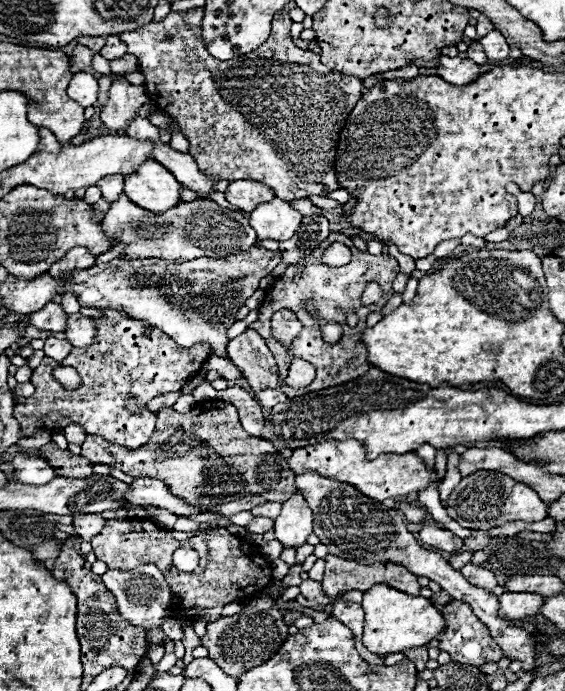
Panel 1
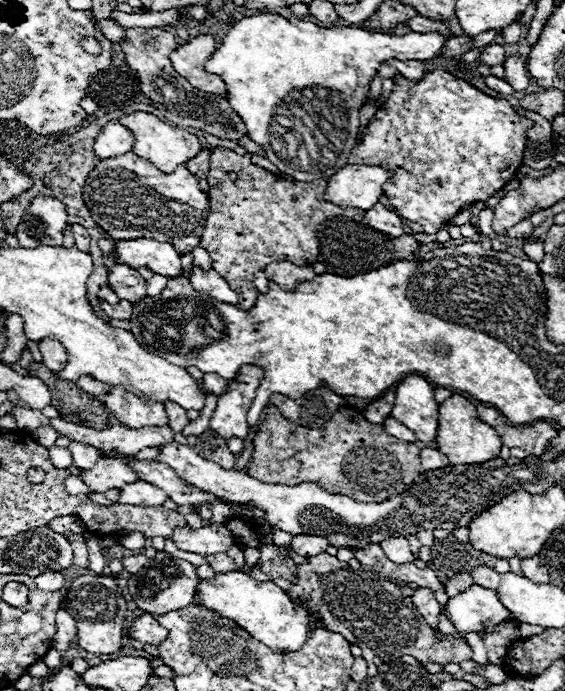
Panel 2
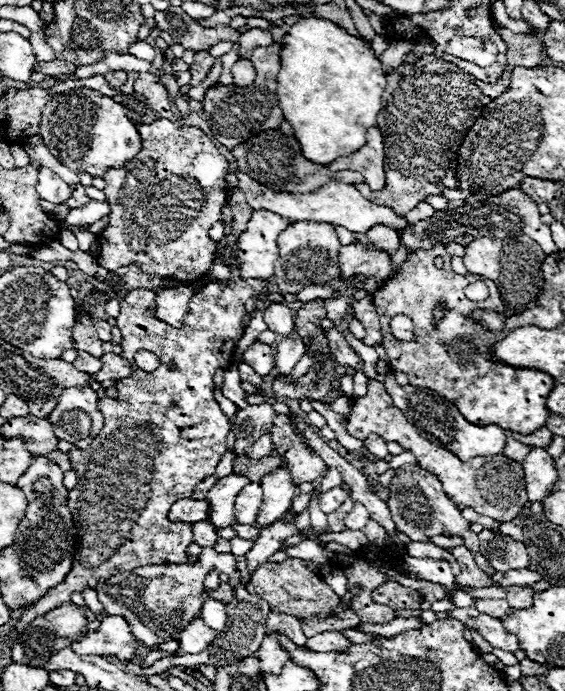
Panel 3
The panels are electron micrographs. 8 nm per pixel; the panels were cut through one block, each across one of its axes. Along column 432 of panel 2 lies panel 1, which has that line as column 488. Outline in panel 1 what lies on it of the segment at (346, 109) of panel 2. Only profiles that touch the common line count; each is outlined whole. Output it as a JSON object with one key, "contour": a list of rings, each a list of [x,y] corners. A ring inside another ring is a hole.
{"contour":[[[492,30],[488,36],[480,38],[478,42],[484,46],[484,52],[486,52],[486,56],[490,60],[504,60],[510,54],[510,46],[508,46],[506,38],[498,30]]]}

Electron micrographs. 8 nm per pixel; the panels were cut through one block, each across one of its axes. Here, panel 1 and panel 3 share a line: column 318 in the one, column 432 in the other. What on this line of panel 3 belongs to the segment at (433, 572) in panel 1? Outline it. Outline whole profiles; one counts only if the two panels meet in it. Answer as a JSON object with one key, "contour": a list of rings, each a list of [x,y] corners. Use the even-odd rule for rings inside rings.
{"contour":[[[404,464],[404,466],[396,468],[396,476],[392,478],[392,486],[402,486],[402,488],[388,488],[390,516],[392,516],[392,520],[400,532],[404,532],[412,542],[428,542],[432,536],[438,536],[438,534],[450,536],[450,538],[458,536],[458,538],[462,538],[464,546],[472,552],[476,564],[486,574],[494,574],[490,562],[480,554],[478,534],[470,532],[468,522],[462,518],[462,512],[458,510],[456,504],[452,504],[448,500],[440,480],[434,474],[428,474],[418,464]],[[398,520],[406,520],[406,522],[398,522]]]}

